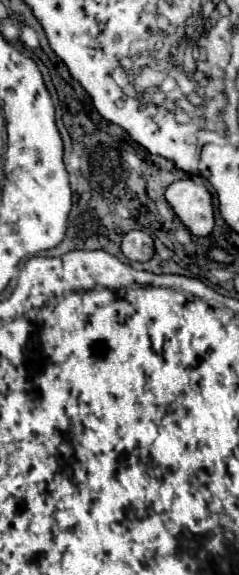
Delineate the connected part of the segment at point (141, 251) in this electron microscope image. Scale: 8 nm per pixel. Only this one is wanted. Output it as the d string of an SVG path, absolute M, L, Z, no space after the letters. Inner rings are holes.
M132 230L122 240L122 254L128 260L148 262L154 256L154 242L152 242L152 238L146 232Z

